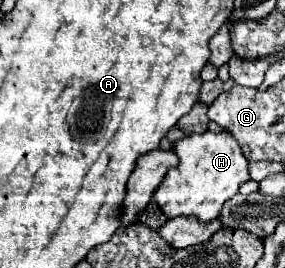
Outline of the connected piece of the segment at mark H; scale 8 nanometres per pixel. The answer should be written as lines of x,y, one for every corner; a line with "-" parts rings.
230,132
188,134
174,142
174,152
180,162
168,170
152,196
152,200
168,218
194,216
202,222
210,222
218,216
222,204
238,192
240,184
250,180
248,160

